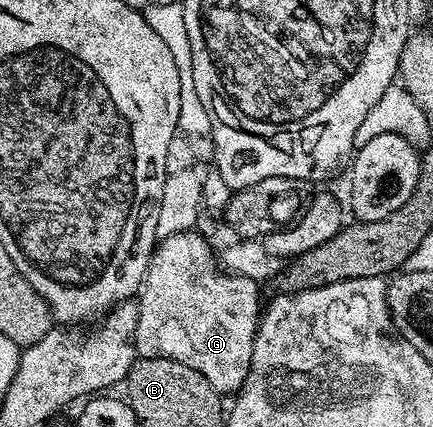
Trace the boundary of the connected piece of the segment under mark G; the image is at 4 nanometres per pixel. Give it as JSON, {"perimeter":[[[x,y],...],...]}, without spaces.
{"perimeter":[[[197,229],[176,232],[155,245],[142,288],[136,295],[138,319],[134,349],[138,358],[171,358],[180,364],[188,364],[188,368],[196,368],[196,372],[200,372],[200,376],[212,384],[219,396],[234,396],[246,383],[252,364],[254,337],[260,321],[260,286],[251,278],[223,272],[205,236],[198,233]]]}

